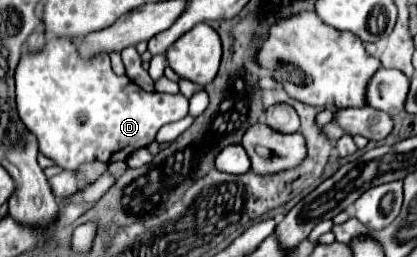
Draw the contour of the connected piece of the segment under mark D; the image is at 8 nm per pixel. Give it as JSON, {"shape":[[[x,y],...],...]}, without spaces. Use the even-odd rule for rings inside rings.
{"shape":[[[54,37],[48,39],[46,43],[46,49],[40,51],[40,53],[24,53],[20,63],[18,63],[18,69],[16,69],[16,109],[18,109],[18,117],[22,119],[22,123],[26,125],[26,129],[38,139],[38,145],[42,149],[42,153],[52,159],[58,167],[62,169],[78,169],[80,165],[84,163],[90,163],[90,161],[100,161],[100,163],[110,163],[112,159],[126,159],[134,149],[140,149],[140,147],[146,147],[148,143],[152,143],[156,139],[156,133],[162,125],[166,123],[174,123],[182,117],[188,115],[188,99],[182,95],[182,93],[158,93],[158,91],[144,91],[142,87],[138,87],[134,81],[130,81],[128,77],[118,77],[112,67],[110,67],[110,57],[108,55],[102,55],[102,57],[96,57],[94,61],[82,61],[76,53],[76,47],[72,41],[54,41]],[[84,115],[86,121],[80,123],[78,117]]]}

